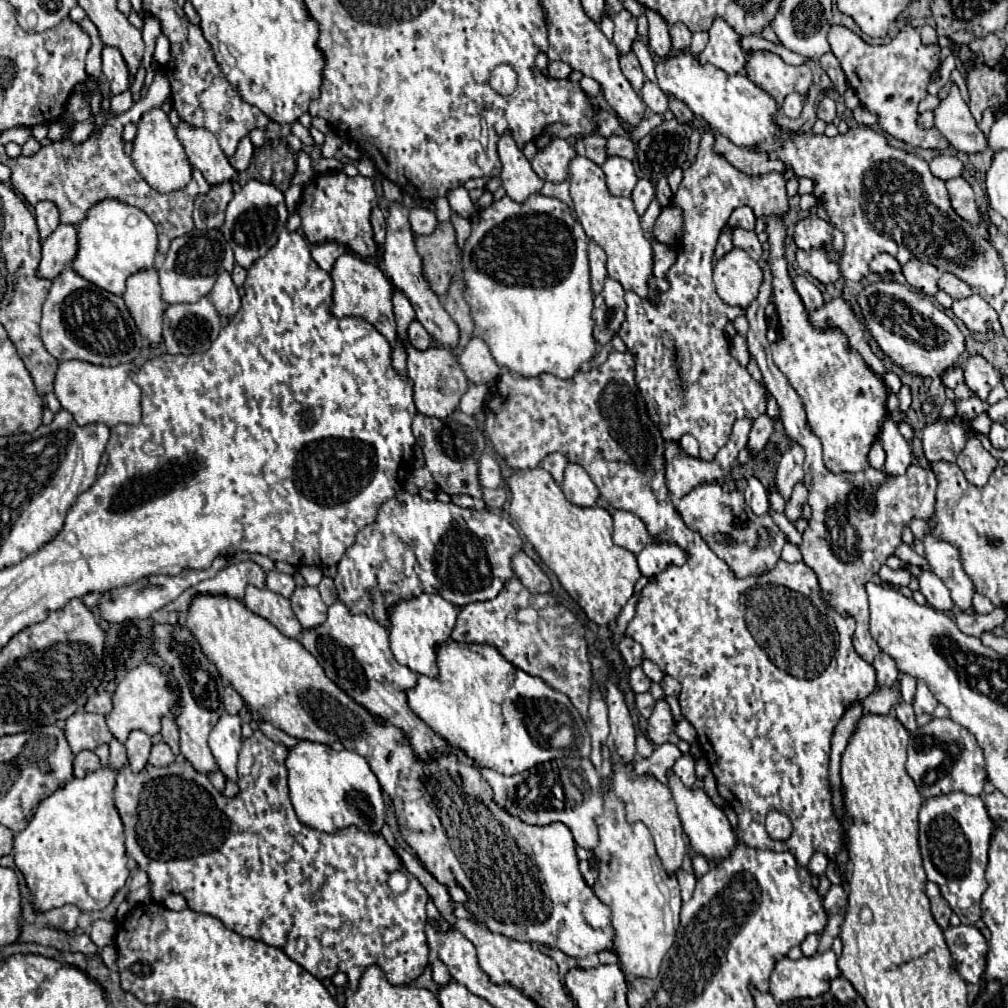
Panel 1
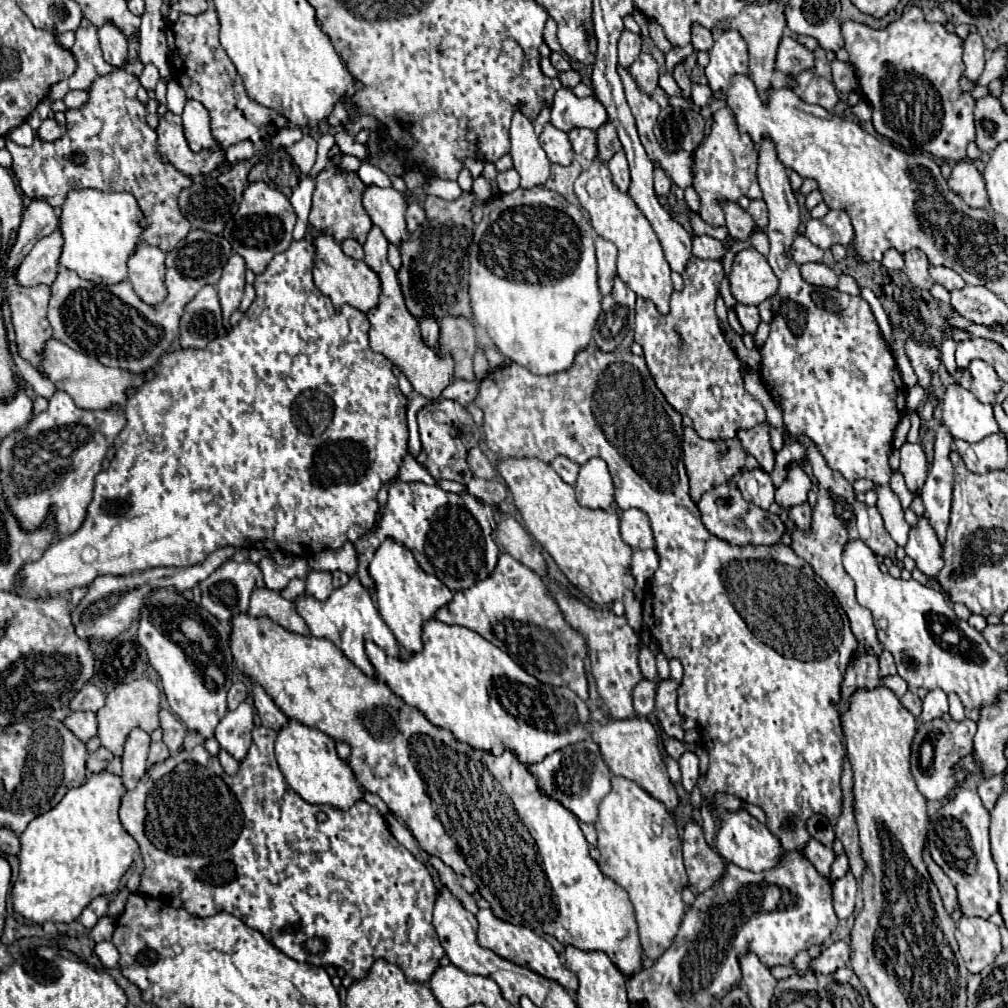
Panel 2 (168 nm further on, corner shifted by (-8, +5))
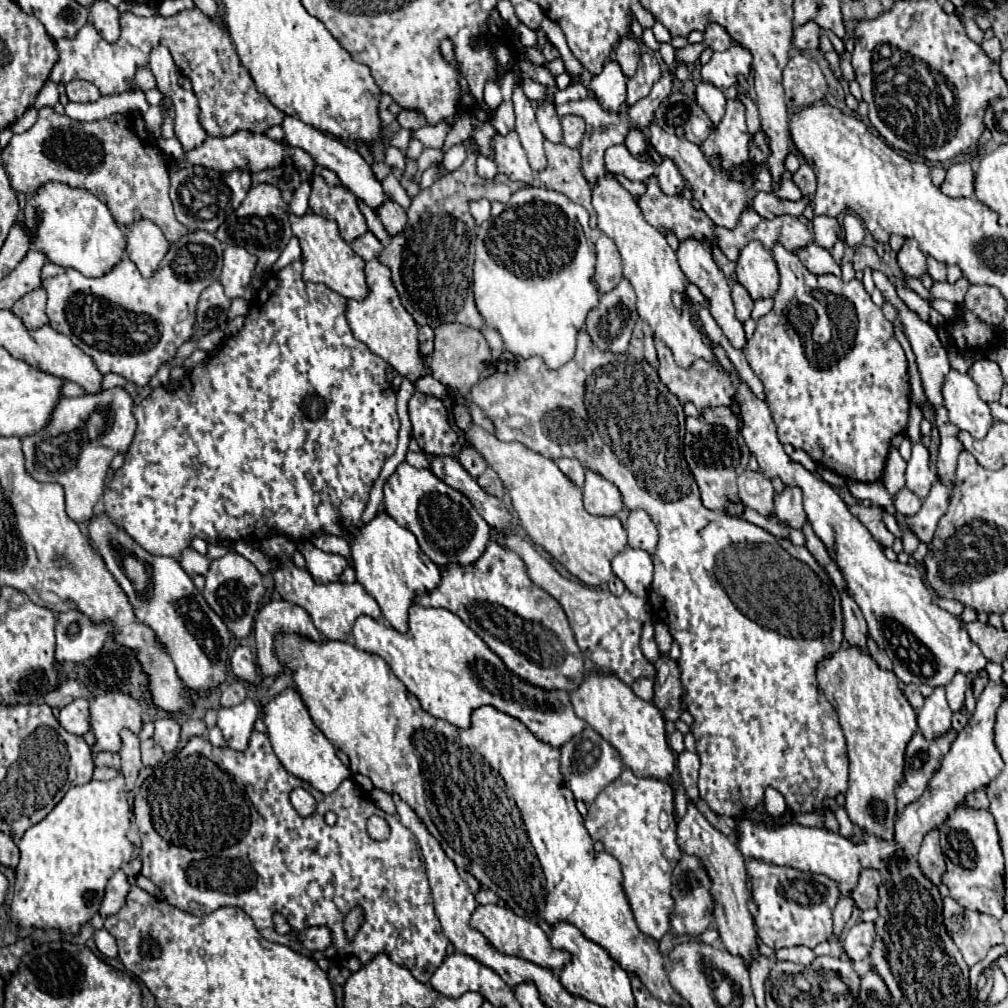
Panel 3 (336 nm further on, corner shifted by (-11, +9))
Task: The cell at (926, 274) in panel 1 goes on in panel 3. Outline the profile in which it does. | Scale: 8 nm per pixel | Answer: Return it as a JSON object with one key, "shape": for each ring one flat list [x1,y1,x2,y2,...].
{"shape":[[907,238,901,250,897,252,897,264,905,274,915,278,921,278,921,274,927,272,925,254,919,250,919,244,913,238]]}

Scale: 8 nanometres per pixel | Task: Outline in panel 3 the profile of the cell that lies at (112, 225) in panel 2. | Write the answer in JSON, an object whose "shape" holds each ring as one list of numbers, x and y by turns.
{"shape":[[47,182,39,186,35,194,27,196,23,214,31,244,53,264,75,268,83,276,103,276,125,254,125,236,119,224,111,216,109,208,87,190,71,188,59,182]]}

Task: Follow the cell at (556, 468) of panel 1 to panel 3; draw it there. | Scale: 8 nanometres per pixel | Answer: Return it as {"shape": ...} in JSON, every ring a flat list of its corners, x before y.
{"shape":[[559,458,557,460,557,466,561,468,561,472,575,484,575,486,583,486,585,482,585,470,583,466,575,460,575,458]]}

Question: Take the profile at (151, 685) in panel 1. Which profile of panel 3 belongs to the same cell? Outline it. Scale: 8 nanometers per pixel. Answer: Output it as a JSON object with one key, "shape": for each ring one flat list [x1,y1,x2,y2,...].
{"shape":[[107,692,97,696,89,706,89,724,95,734,93,752,119,752,119,732,123,728,139,734,141,730,141,704,123,692]]}

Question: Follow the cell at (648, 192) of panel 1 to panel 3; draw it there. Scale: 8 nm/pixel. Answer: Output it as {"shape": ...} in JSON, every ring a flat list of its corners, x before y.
{"shape":[[665,158,661,164,655,166,655,174,659,178,659,186,665,194,681,194,685,188,685,180,679,172,679,166,671,162,671,158]]}

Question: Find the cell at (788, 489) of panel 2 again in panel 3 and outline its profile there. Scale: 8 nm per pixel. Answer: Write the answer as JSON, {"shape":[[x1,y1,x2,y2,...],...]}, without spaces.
{"shape":[[785,488,781,494,775,496,775,516,777,520,785,522,789,528,801,530,805,526,807,518,799,488]]}

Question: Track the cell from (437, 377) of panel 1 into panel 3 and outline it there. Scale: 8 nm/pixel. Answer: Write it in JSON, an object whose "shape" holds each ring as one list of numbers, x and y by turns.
{"shape":[[377,258,367,262,367,298,357,302,357,300,347,300,345,304,345,316,347,316,347,322,351,326,351,332,357,340,361,340,373,354,377,354,379,358,383,358,391,368,395,368,401,376,409,378,409,380,417,380,425,374,425,368,423,368,423,360,419,356,419,342,417,342,417,324,413,322,411,314,401,306,399,302,399,294,397,290,393,288,391,284,391,270,387,266,383,266]]}

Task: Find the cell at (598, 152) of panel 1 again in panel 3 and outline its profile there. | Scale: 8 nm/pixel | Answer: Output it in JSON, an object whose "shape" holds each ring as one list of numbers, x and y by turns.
{"shape":[[563,116,561,118,561,126,563,126,563,144,567,144,569,148,579,148,583,134,585,134,585,122,579,116]]}

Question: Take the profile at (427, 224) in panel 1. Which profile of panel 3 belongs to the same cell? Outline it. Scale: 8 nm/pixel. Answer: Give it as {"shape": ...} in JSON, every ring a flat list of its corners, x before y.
{"shape":[[393,200,383,202,383,206,379,206,379,210,375,210,375,216,379,218,379,222,383,224,383,228,389,236,399,234,399,230,403,230,403,226,407,222,405,210]]}

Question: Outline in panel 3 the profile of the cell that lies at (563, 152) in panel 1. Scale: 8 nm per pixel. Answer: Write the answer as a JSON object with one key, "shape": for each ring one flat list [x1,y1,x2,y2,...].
{"shape":[[545,98,537,106,537,122,543,132,543,136,551,142,561,142,561,126,559,126,559,116,555,112,555,102,553,98]]}

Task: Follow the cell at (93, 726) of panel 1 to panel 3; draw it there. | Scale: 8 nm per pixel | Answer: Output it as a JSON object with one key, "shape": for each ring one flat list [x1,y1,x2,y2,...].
{"shape":[[77,698,75,702,61,708,57,720,67,732,81,736,81,734,89,732,87,718,89,718,89,702,85,698]]}

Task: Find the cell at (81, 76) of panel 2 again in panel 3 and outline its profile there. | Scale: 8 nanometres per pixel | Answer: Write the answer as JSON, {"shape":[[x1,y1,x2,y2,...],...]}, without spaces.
{"shape":[[199,8,183,10,171,18,141,18,133,12,121,12,121,34,127,34,127,40,111,44,101,38,101,34,89,22,83,26,83,30,79,30,75,38,57,40,55,48,59,52,59,60,51,72,51,80,55,84,87,80,99,88,101,96,137,90,135,70,149,64,149,56,155,46,167,46,179,72,193,84,193,92,201,110,199,122,207,136,221,138,231,136,237,130,263,134,267,128,283,122,285,114,275,108,263,94,259,94,255,82,249,76,249,70,239,62,227,30,219,22,207,18]]}

